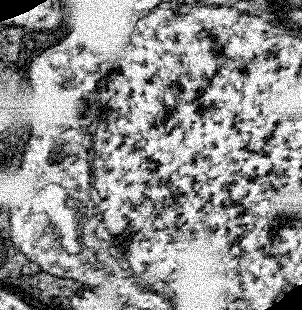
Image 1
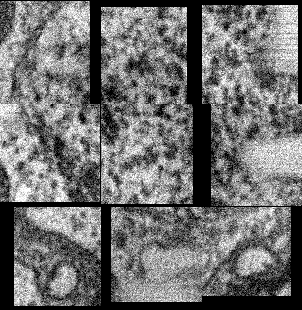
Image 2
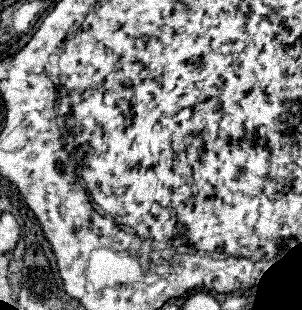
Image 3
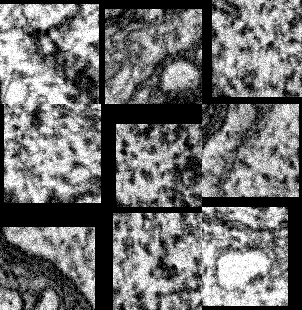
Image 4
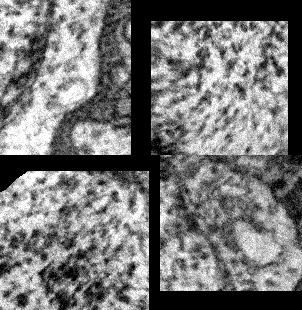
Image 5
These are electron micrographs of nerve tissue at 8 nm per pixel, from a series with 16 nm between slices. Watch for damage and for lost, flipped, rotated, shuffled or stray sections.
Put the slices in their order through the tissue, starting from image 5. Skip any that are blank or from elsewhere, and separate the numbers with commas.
5, 4, 3, 2, 1

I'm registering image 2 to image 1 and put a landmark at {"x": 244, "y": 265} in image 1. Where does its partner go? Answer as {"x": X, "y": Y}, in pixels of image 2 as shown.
{"x": 298, "y": 116}

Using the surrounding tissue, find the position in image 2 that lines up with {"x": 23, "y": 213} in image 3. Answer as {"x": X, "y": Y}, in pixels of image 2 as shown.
{"x": 78, "y": 256}

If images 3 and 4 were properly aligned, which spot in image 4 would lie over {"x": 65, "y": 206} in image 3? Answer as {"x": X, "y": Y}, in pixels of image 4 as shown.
{"x": 88, "y": 252}

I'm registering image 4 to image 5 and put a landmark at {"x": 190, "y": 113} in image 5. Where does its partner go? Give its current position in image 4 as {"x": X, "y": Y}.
{"x": 127, "y": 225}

